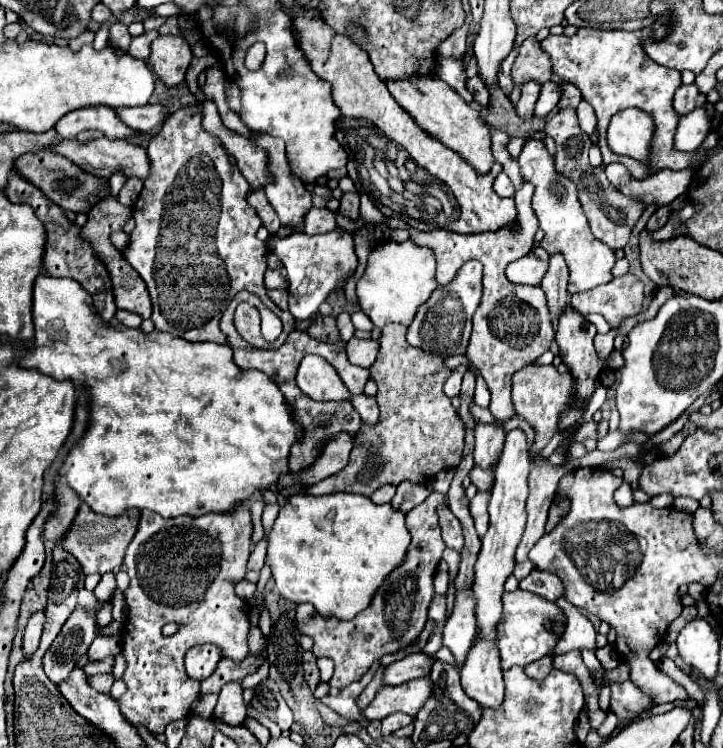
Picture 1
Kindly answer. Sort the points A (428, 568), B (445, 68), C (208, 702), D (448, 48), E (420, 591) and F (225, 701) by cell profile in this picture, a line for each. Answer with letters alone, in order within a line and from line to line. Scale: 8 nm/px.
A E
B
C
D
F

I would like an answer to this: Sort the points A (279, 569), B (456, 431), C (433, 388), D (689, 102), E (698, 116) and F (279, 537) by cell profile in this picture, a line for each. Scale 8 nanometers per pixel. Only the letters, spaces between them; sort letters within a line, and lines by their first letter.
A F
B C
D
E

